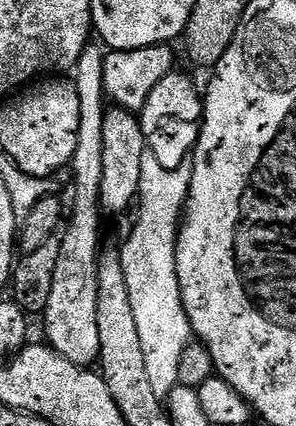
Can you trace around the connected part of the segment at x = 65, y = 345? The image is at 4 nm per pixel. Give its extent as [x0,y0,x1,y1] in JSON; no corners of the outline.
[44,44,108,368]

